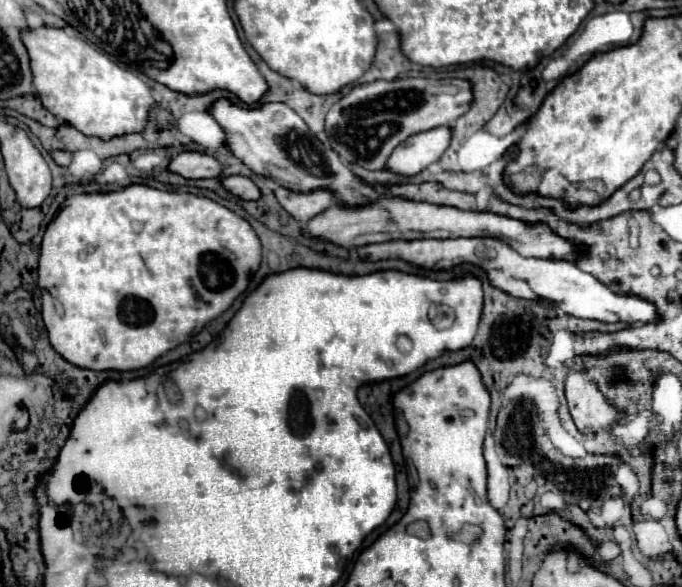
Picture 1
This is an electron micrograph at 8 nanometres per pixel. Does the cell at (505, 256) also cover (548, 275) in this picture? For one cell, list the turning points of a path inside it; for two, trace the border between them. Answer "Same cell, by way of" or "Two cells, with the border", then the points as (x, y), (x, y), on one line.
Same cell, by way of (524, 273)

